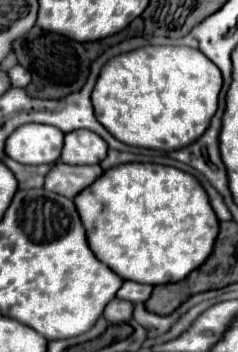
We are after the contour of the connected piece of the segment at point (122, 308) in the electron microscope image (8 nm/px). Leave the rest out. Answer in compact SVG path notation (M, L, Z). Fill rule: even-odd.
M112 299L104 309L104 319L108 323L122 323L132 317L132 303L126 303L122 299Z

